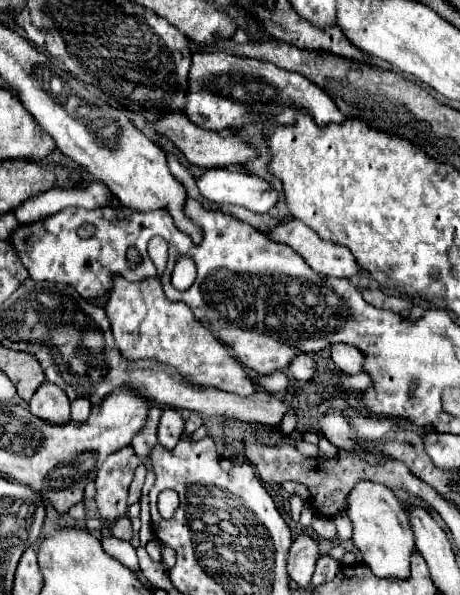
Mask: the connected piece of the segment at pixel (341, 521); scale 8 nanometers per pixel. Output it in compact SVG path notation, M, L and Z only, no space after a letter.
M339 512L331 518L331 522L335 522L337 528L337 538L339 540L351 540L351 520L345 512Z

